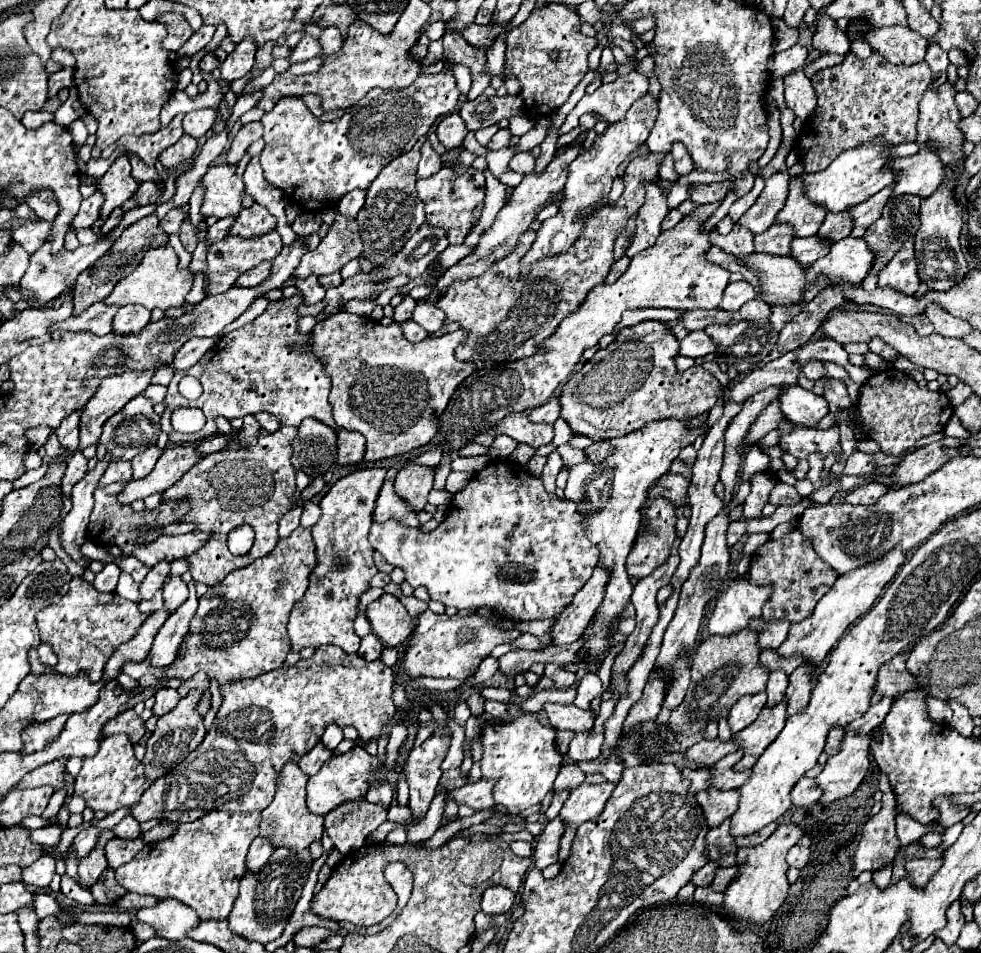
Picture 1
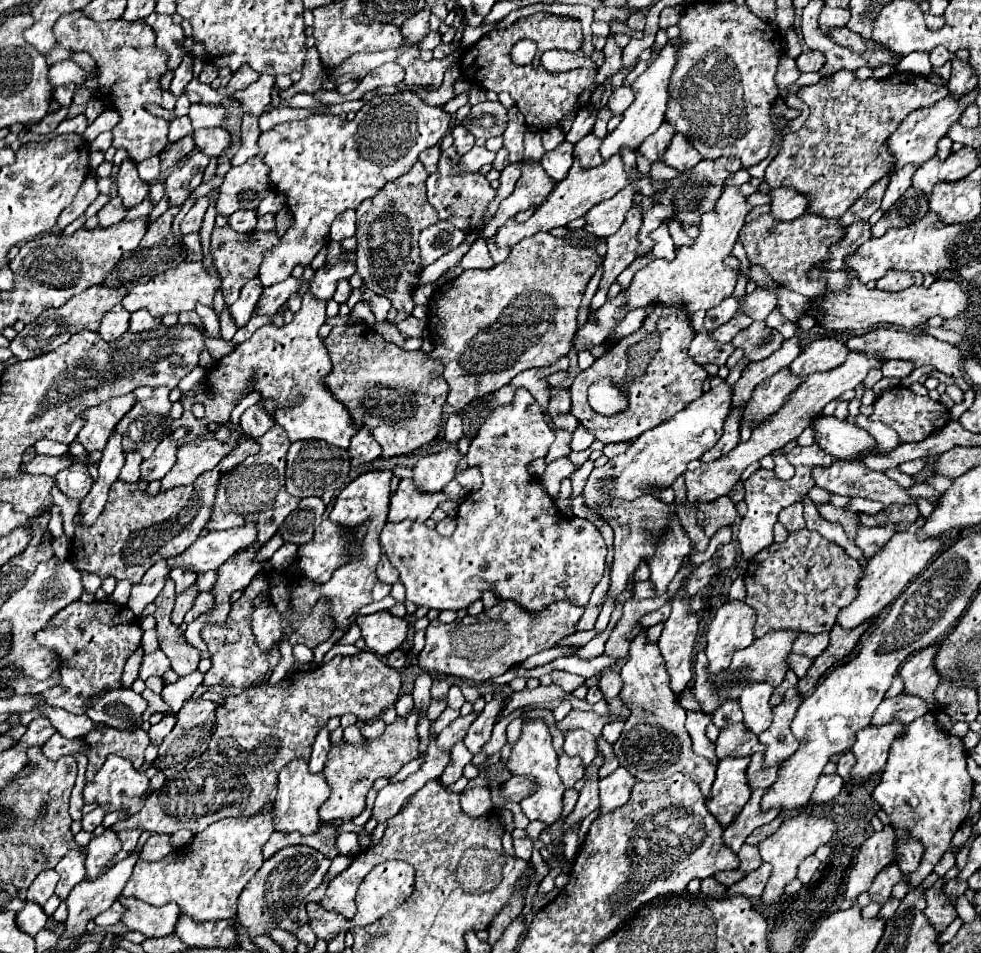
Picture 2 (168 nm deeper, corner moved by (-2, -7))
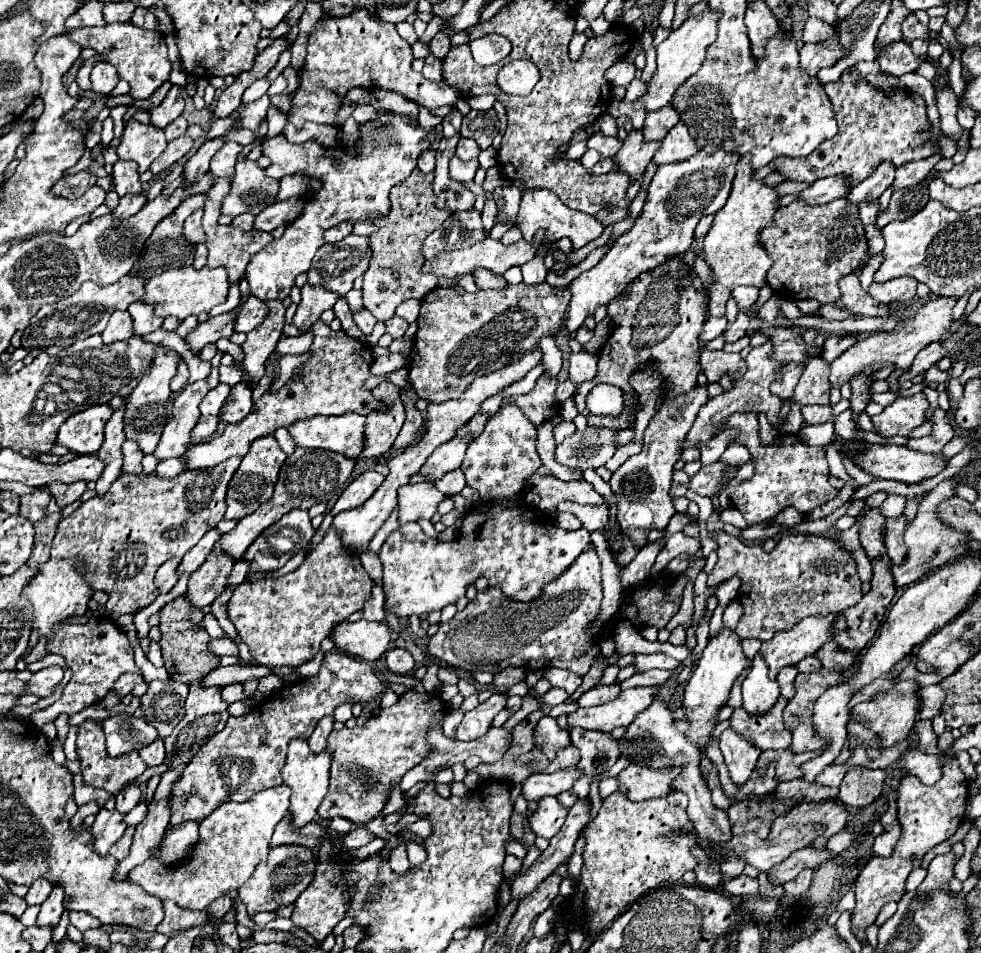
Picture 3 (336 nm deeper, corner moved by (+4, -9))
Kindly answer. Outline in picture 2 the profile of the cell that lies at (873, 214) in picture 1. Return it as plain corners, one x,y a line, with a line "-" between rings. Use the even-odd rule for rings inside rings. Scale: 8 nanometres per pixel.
902,167
902,171
898,171
898,175
894,175
894,179
890,179
884,199
882,199
882,205
880,205
882,211
888,211
894,205
894,201
910,187
914,171
916,171
916,167

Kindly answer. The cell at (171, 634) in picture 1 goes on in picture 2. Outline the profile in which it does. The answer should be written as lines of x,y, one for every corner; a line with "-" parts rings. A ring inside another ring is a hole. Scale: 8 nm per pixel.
156,649
150,655
144,655
142,665
140,665
140,679
146,681
152,675
162,677
166,671
170,671
170,659
160,649

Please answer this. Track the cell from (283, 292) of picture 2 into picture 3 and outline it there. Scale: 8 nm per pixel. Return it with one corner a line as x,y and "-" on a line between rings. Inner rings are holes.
250,295
238,309
236,309
236,319
234,319
234,329
236,333
248,333
254,327
258,327
268,315
268,307
264,301
258,297

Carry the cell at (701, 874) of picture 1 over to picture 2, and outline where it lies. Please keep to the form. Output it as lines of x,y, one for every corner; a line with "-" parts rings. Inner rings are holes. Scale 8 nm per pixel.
734,869
734,871
720,871
720,873
716,873
714,877
716,877
718,883
730,887
730,883
736,883
738,879
742,879
742,875
746,875
746,873
740,871
740,869

